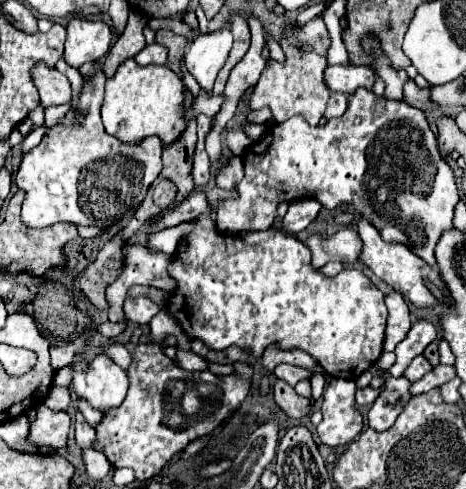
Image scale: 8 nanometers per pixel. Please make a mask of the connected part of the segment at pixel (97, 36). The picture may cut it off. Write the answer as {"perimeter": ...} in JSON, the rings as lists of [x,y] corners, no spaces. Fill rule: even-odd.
{"perimeter":[[[73,18],[67,24],[65,40],[65,62],[79,68],[85,62],[97,62],[107,56],[111,48],[111,28],[103,20]]]}

